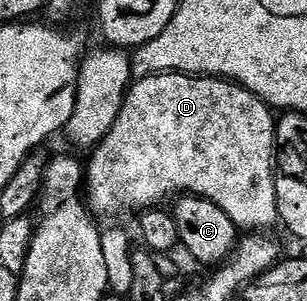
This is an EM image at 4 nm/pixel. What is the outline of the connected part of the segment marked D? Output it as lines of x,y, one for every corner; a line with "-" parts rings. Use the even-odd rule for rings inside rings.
148,74
130,85
119,116
115,116
115,124
111,124
111,132
107,132
104,140
94,146
88,155
90,158
89,162
87,158
83,183
87,191
87,205
97,216
117,214
120,210
140,212
160,207
174,196
196,194
223,208
223,212
227,212
227,216
231,216
242,231
268,231
268,226
278,225
279,222
276,136
277,124
271,107
235,82
191,74

